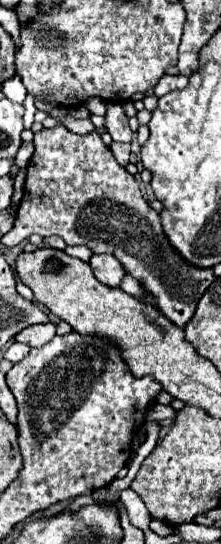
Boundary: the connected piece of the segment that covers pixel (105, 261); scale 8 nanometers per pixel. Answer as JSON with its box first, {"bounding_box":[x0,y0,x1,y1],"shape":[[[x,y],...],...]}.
{"bounding_box":[89,255,125,287],"shape":[[[93,255],[89,261],[95,277],[109,287],[119,287],[121,279],[125,275],[125,269],[113,255]]]}

